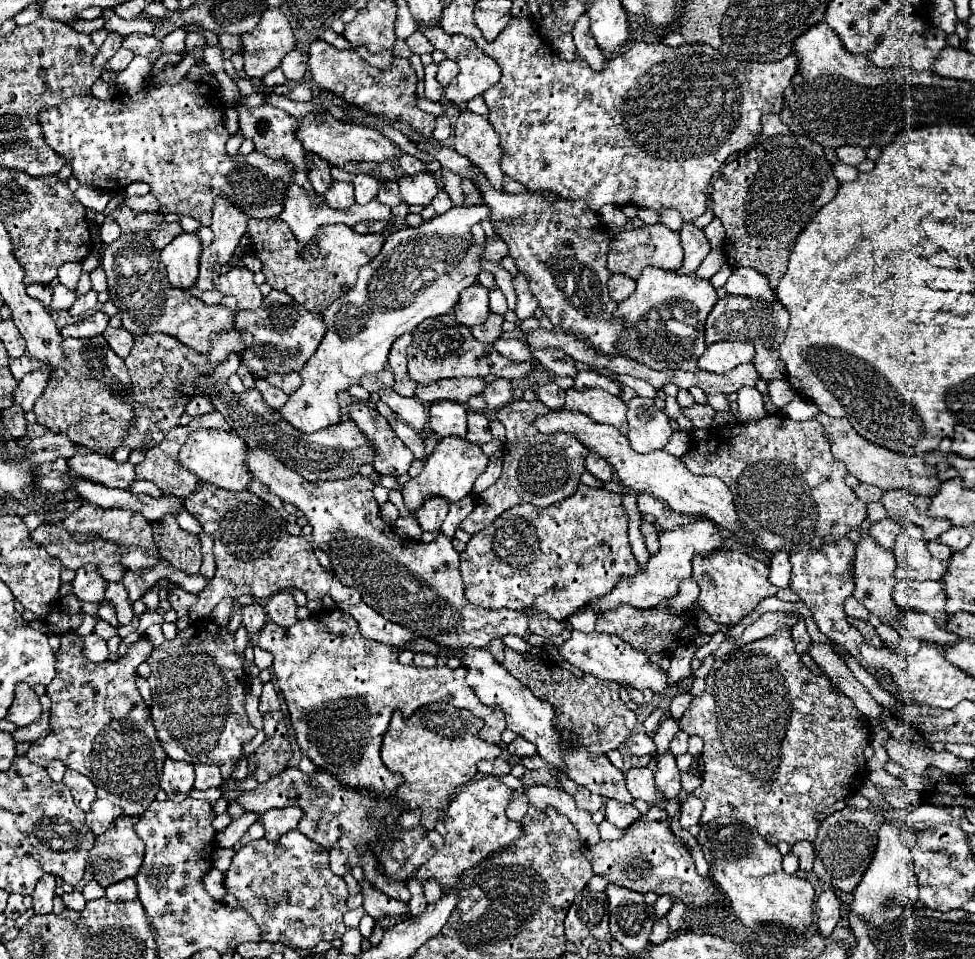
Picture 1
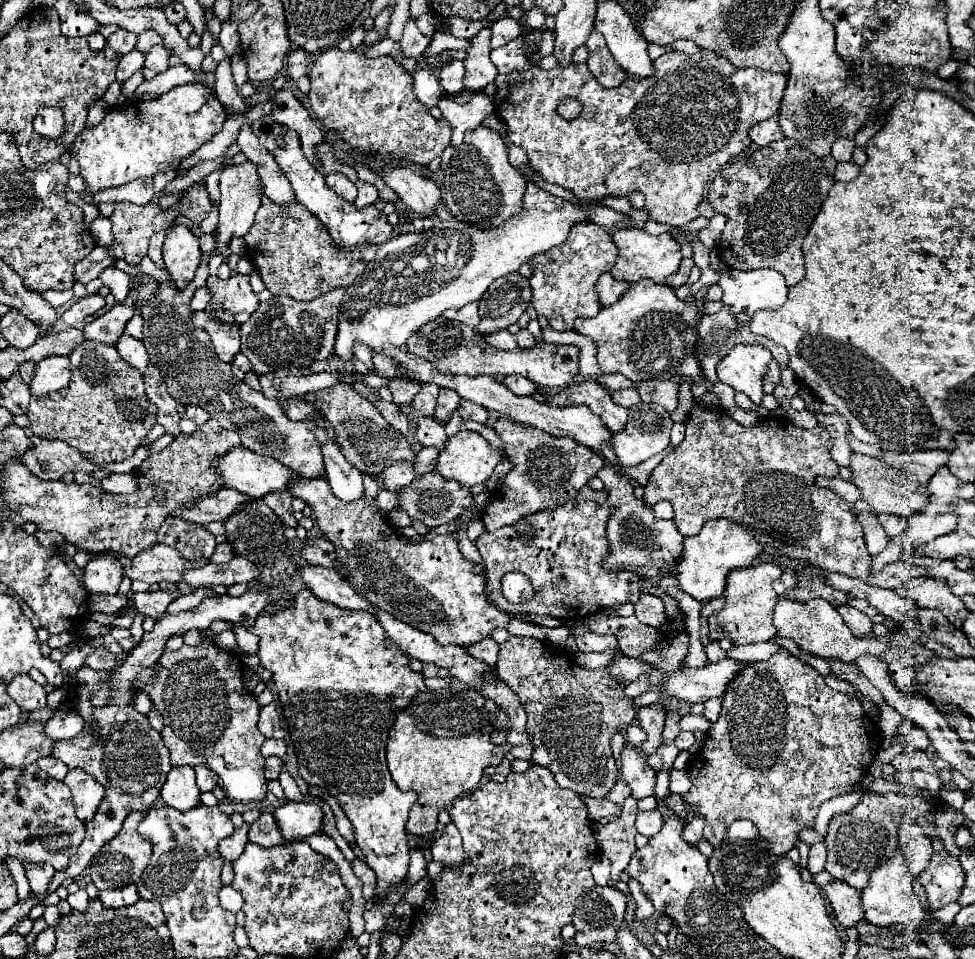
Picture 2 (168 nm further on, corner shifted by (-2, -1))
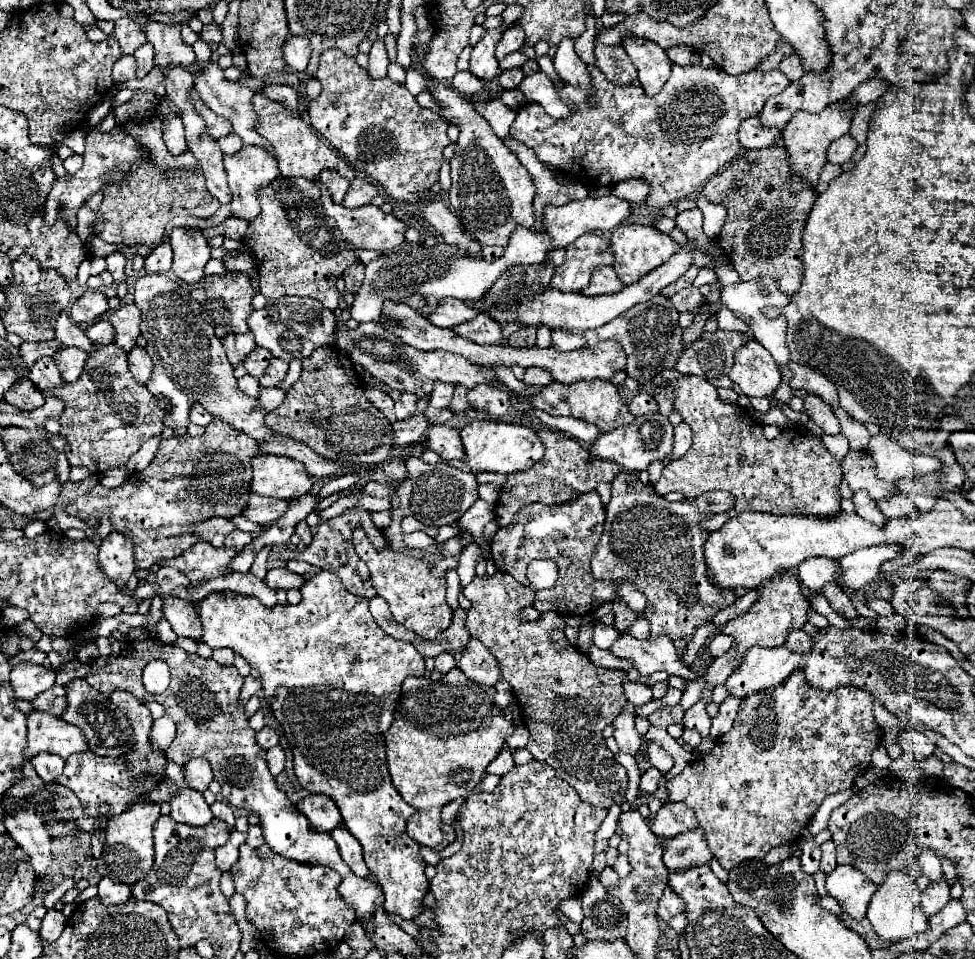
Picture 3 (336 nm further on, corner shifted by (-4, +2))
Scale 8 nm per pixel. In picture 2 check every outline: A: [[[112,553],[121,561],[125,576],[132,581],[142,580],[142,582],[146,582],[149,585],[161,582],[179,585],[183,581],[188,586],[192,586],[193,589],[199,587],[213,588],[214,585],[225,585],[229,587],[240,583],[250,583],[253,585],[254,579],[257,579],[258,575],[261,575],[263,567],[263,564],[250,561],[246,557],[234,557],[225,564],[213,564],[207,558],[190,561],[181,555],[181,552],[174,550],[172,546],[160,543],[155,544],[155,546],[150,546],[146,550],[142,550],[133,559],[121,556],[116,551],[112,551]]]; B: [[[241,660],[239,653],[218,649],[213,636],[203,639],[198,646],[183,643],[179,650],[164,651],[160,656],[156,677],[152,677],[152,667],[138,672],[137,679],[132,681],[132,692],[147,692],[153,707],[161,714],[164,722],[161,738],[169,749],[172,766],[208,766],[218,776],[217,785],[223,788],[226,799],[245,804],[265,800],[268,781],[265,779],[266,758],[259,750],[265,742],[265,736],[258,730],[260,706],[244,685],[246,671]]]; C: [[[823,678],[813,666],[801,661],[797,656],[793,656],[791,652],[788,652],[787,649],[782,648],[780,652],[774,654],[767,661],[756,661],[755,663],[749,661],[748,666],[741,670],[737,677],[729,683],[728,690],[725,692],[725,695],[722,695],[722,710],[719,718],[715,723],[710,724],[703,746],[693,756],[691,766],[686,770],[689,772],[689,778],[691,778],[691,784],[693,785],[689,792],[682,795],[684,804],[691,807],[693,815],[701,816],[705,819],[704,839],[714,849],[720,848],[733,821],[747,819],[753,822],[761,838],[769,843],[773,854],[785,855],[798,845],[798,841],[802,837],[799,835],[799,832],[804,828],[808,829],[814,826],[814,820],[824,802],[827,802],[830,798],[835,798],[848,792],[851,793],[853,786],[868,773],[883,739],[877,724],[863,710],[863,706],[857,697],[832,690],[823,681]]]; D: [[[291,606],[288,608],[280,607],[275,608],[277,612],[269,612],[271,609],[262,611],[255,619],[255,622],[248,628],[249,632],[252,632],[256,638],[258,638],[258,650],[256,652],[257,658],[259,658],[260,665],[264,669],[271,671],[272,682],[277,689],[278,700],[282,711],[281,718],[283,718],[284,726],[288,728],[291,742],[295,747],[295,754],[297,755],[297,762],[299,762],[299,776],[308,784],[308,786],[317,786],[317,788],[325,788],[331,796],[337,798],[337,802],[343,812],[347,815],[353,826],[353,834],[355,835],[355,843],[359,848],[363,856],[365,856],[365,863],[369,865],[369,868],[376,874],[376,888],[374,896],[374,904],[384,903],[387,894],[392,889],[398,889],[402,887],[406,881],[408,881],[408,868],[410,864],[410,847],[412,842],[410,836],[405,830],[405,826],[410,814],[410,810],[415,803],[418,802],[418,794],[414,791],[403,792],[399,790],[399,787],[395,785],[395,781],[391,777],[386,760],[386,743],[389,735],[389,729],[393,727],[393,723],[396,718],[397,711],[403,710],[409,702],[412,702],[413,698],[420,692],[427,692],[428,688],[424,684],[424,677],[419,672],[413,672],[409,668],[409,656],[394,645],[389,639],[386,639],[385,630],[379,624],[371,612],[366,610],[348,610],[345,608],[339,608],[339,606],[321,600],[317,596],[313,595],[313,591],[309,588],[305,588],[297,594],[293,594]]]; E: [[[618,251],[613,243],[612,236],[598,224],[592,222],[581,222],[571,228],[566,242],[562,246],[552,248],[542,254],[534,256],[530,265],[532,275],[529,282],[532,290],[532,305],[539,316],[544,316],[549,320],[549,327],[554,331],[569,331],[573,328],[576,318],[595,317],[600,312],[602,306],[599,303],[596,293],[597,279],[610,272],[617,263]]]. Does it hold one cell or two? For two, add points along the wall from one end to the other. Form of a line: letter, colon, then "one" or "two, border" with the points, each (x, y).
A: two, border (209, 563), (188, 569), (183, 575), (184, 580)
B: one
C: one
D: one
E: one

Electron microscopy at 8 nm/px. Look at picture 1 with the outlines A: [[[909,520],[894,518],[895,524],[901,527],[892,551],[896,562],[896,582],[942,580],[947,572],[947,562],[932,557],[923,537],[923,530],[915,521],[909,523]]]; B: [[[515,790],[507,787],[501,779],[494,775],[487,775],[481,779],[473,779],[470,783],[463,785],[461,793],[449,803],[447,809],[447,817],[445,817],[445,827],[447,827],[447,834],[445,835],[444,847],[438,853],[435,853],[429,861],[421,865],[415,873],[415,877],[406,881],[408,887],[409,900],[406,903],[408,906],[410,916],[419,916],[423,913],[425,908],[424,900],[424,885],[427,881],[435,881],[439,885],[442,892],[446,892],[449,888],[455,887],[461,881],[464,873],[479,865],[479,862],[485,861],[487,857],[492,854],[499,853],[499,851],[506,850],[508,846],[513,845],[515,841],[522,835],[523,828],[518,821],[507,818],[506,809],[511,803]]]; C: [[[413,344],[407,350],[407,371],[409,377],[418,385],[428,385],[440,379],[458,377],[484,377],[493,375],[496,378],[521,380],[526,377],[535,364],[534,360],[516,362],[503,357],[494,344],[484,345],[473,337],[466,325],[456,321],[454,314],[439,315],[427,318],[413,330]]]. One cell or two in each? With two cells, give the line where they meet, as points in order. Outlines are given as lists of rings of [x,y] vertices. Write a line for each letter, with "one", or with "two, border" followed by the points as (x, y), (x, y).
A: one
B: one
C: one

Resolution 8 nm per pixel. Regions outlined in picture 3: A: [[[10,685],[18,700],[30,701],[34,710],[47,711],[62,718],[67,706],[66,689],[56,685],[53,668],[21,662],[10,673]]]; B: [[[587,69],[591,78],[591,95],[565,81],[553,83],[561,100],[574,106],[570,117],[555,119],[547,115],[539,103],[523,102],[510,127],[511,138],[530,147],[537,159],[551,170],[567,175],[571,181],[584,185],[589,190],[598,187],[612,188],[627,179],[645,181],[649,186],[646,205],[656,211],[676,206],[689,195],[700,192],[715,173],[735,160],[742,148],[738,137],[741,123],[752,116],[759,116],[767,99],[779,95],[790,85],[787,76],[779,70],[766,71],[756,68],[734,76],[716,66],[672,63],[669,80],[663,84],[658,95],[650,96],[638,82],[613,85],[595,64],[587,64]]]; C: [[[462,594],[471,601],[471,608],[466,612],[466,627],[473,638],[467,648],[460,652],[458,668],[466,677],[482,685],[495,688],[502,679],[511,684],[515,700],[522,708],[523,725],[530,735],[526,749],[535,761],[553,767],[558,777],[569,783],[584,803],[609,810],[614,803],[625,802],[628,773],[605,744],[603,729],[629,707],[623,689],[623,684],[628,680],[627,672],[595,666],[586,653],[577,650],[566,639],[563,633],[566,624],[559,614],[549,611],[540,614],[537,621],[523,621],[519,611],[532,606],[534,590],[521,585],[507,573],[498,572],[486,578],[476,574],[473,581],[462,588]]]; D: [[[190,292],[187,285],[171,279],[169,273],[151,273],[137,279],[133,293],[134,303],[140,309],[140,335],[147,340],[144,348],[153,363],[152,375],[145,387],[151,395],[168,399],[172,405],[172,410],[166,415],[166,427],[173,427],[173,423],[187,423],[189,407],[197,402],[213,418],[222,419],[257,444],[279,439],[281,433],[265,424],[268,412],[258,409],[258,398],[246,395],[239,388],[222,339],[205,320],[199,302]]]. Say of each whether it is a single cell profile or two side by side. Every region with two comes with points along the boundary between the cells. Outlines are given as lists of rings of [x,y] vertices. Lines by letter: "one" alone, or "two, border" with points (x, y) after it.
A: two, border (55, 684), (43, 691), (31, 701)
B: one
C: two, border (473, 638), (476, 638), (494, 656), (503, 678)
D: one

